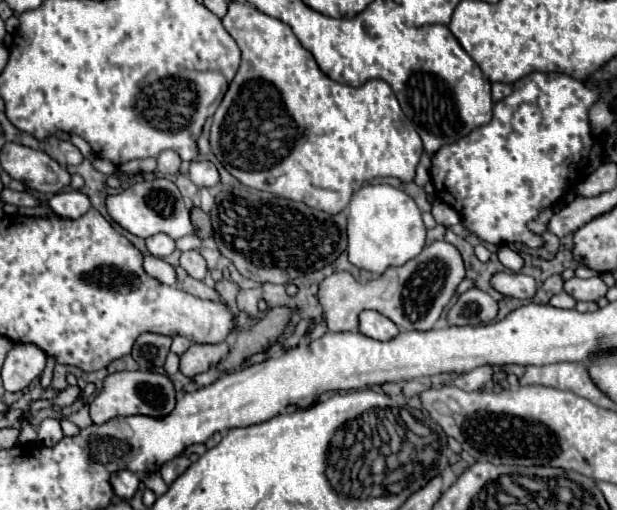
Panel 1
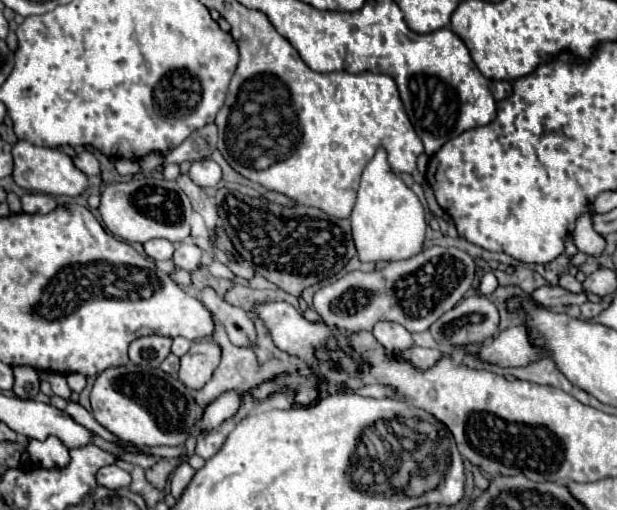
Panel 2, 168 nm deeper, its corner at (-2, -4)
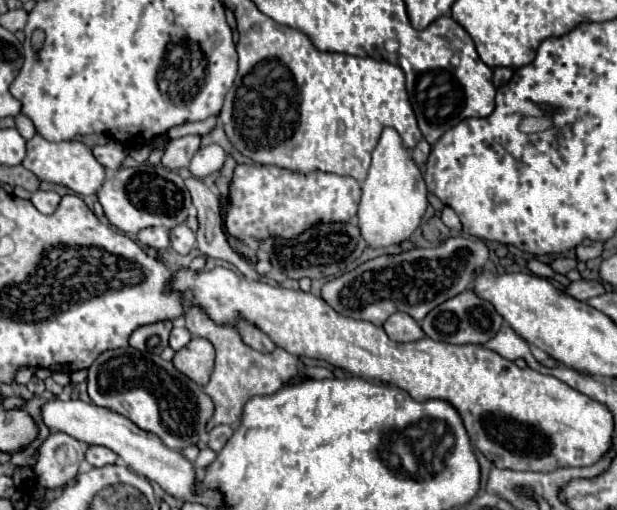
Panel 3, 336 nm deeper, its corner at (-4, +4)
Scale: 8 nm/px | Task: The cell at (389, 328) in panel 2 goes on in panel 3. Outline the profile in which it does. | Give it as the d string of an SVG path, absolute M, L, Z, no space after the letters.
M394 313L384 323L384 331L392 341L418 341L424 337L420 325L408 313Z

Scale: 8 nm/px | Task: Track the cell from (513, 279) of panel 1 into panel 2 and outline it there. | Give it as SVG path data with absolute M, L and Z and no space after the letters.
M544 285L532 291L532 299L538 301L542 307L554 307L554 305L582 305L588 301L588 297L584 293L580 295L572 295L562 287L552 287L552 285Z

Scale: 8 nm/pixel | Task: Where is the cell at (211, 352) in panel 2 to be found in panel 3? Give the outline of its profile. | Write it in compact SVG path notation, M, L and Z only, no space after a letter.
M194 337L184 349L176 351L172 363L180 373L204 387L214 367L214 347L210 345L210 341Z

